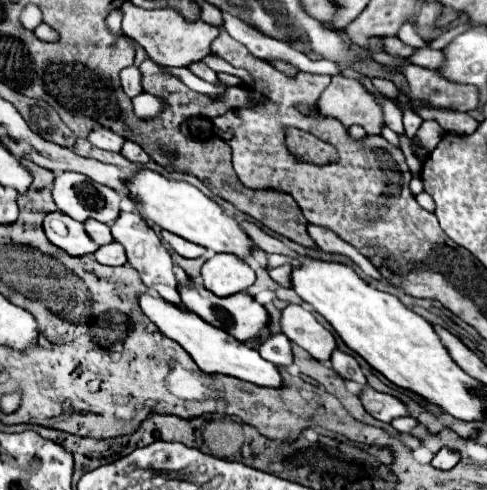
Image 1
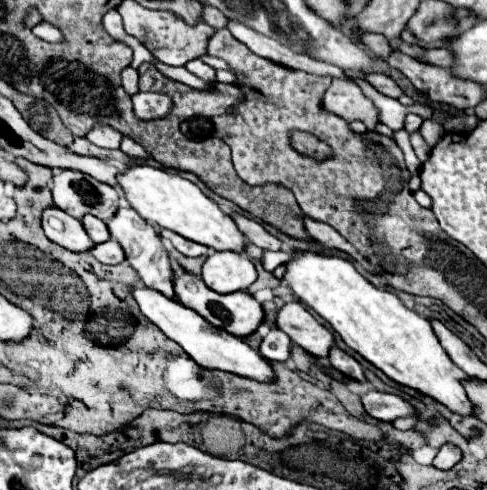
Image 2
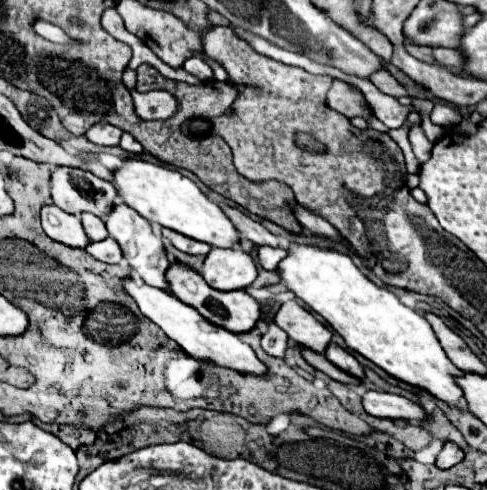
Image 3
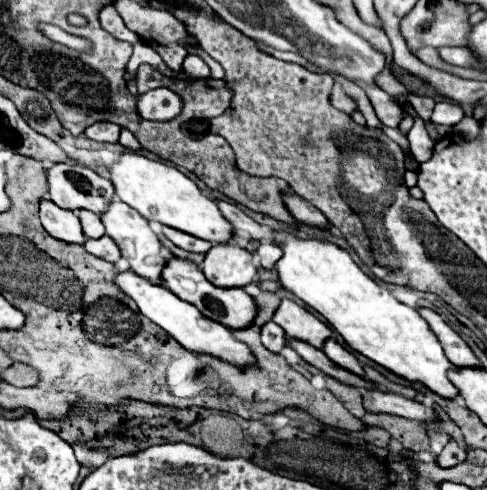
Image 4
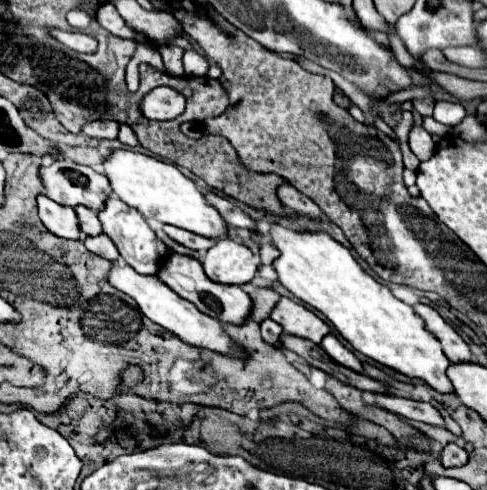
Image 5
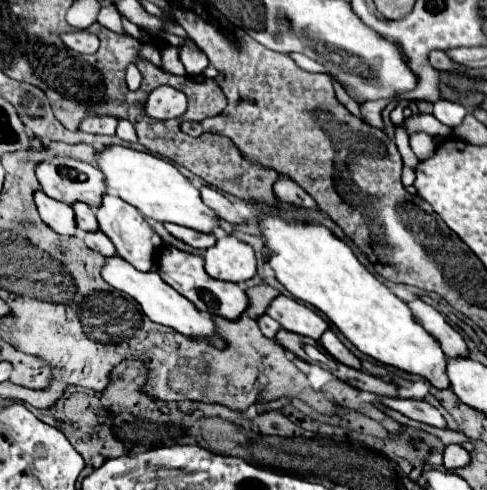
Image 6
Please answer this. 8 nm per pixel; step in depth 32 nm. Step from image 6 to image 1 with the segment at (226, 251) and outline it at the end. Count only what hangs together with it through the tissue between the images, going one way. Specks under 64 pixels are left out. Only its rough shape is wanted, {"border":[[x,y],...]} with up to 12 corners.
{"border":[[214,254],[202,284],[218,296],[244,292],[256,272],[236,254]]}

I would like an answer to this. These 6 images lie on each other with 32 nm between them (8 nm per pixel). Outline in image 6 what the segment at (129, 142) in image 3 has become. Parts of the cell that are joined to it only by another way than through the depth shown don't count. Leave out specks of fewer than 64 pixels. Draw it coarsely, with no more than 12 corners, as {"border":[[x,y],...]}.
{"border":[[118,118],[116,136],[134,144],[136,132],[130,120]]}

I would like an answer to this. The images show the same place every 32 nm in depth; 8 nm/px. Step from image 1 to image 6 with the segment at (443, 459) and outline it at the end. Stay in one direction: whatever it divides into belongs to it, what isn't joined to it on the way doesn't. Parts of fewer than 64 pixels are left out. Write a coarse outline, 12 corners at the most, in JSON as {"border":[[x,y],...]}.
{"border":[[450,444],[444,450],[444,466],[464,468],[470,454]]}

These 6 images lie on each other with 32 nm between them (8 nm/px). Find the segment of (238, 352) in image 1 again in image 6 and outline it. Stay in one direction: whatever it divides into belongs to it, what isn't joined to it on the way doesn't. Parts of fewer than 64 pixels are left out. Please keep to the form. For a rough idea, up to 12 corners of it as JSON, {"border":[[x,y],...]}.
{"border":[[106,256],[102,278],[158,324],[214,346],[224,340],[210,316],[166,284]]}

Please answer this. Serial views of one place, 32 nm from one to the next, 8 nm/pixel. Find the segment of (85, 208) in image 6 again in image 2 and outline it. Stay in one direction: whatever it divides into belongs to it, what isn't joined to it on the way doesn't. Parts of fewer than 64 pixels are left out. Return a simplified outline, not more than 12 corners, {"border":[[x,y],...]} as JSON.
{"border":[[84,216],[88,236],[96,244],[110,238],[108,228],[96,216]]}

